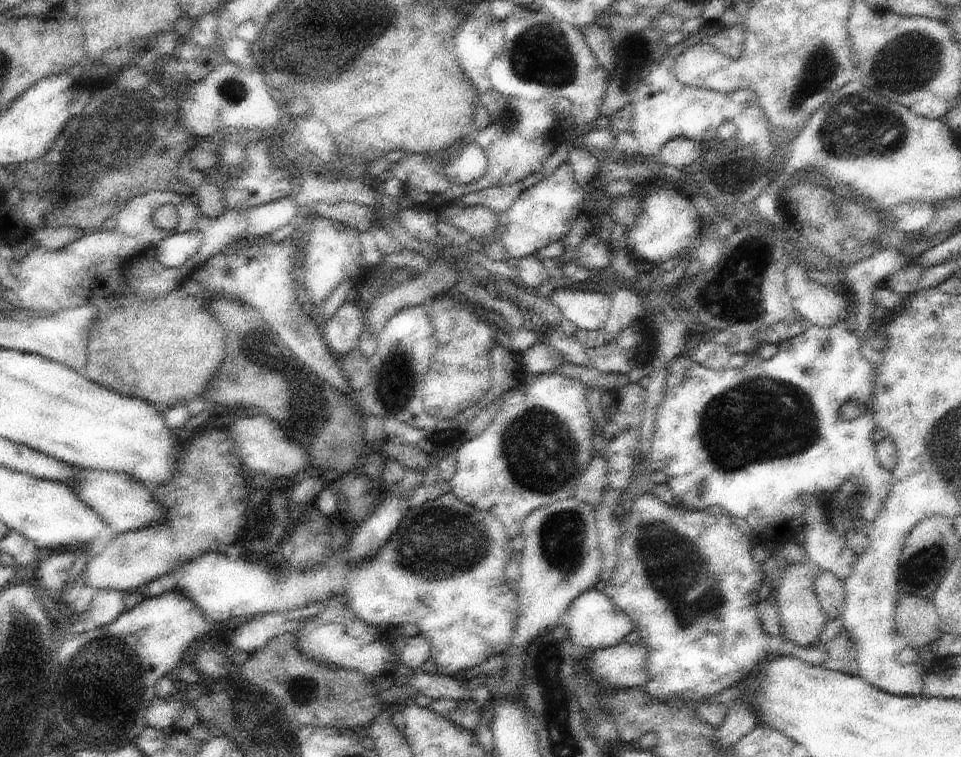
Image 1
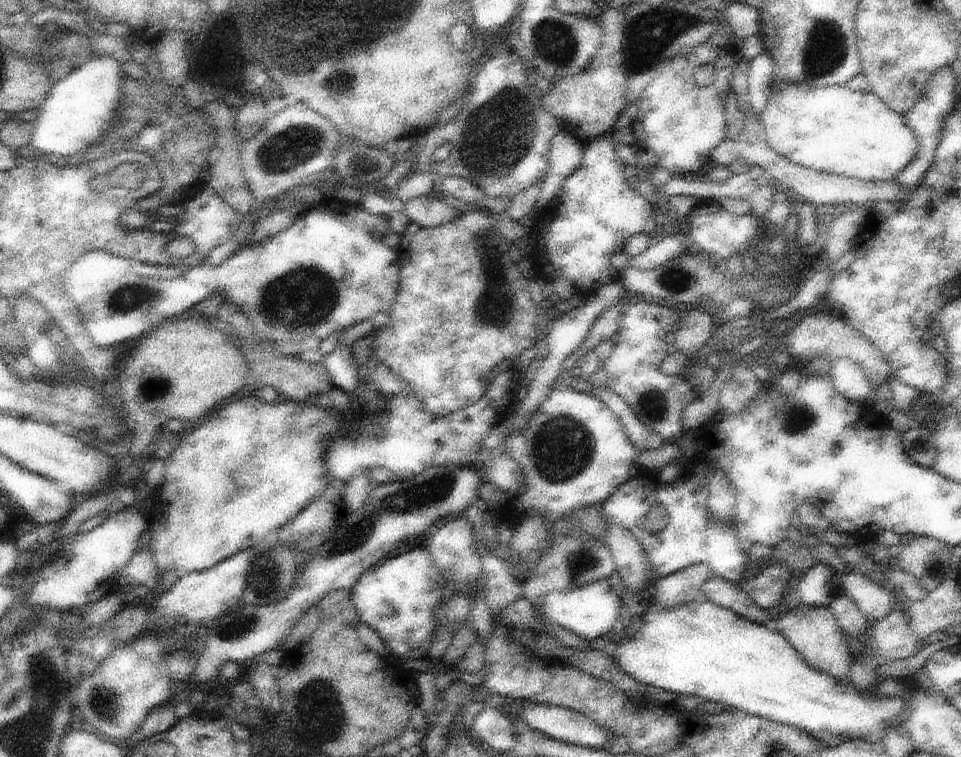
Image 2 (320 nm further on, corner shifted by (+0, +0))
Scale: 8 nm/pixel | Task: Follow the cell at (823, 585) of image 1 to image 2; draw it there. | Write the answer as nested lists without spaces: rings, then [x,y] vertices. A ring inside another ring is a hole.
[[[846,594],[832,597],[828,608],[846,635],[864,638],[870,632],[866,616],[860,612],[860,608]]]

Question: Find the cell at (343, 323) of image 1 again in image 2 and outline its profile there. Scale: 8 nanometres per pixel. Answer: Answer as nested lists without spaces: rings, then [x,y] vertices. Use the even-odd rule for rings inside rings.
[[[336,344],[336,348],[325,360],[326,372],[332,385],[346,393],[354,393],[362,383],[357,372],[359,365],[352,357],[352,349],[352,346]]]

